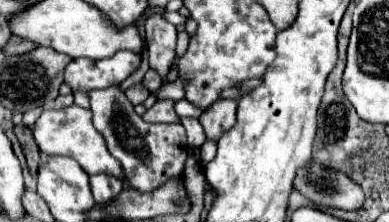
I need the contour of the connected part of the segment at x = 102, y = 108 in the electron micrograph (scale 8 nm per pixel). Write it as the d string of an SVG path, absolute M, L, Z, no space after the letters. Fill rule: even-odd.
M108 86L102 90L90 90L90 110L94 114L94 126L104 136L110 154L122 164L126 184L142 192L150 192L162 186L168 178L180 176L188 156L186 132L182 124L150 124L136 114L134 104L126 98L120 86Z

